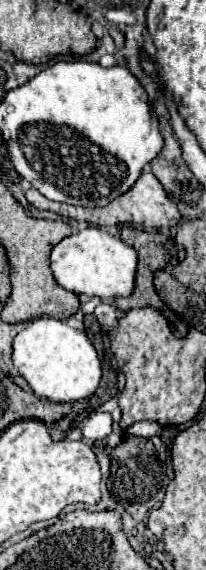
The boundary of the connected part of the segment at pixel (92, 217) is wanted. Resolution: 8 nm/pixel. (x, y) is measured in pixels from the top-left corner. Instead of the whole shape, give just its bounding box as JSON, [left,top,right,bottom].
[26,168,180,228]

